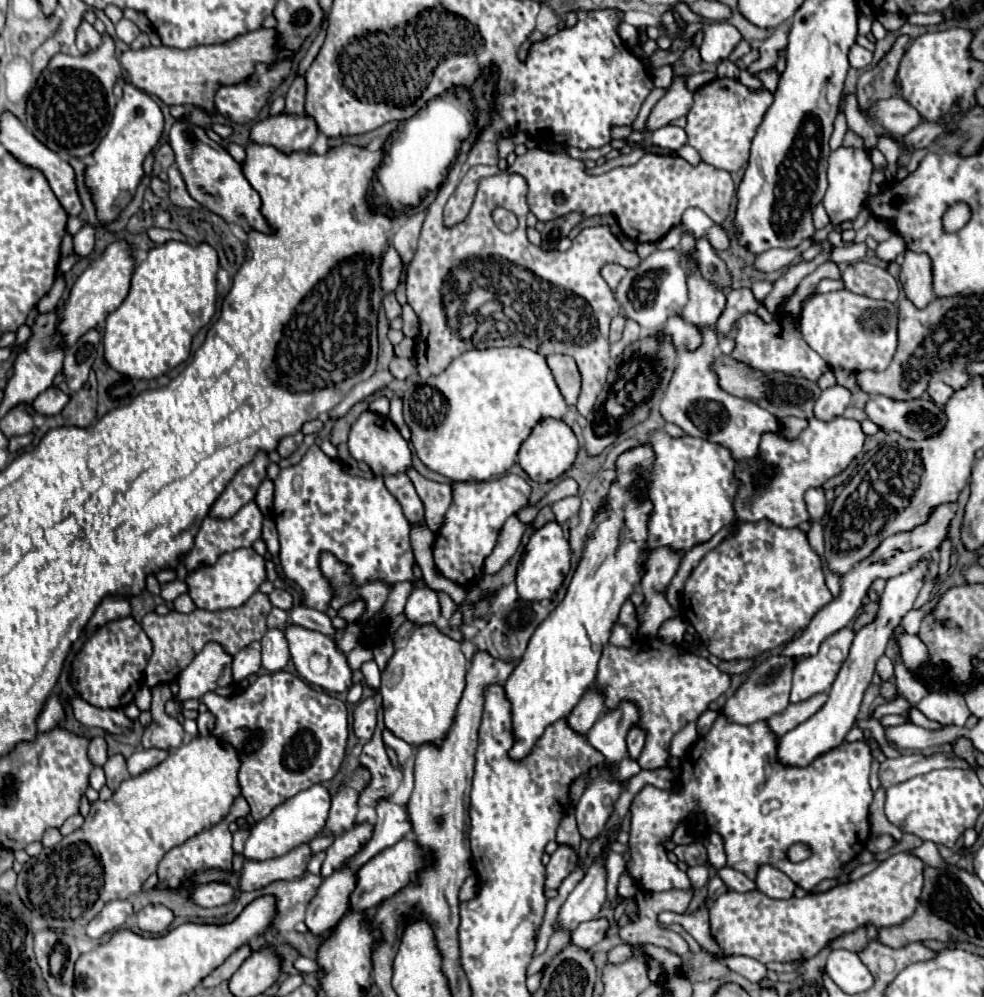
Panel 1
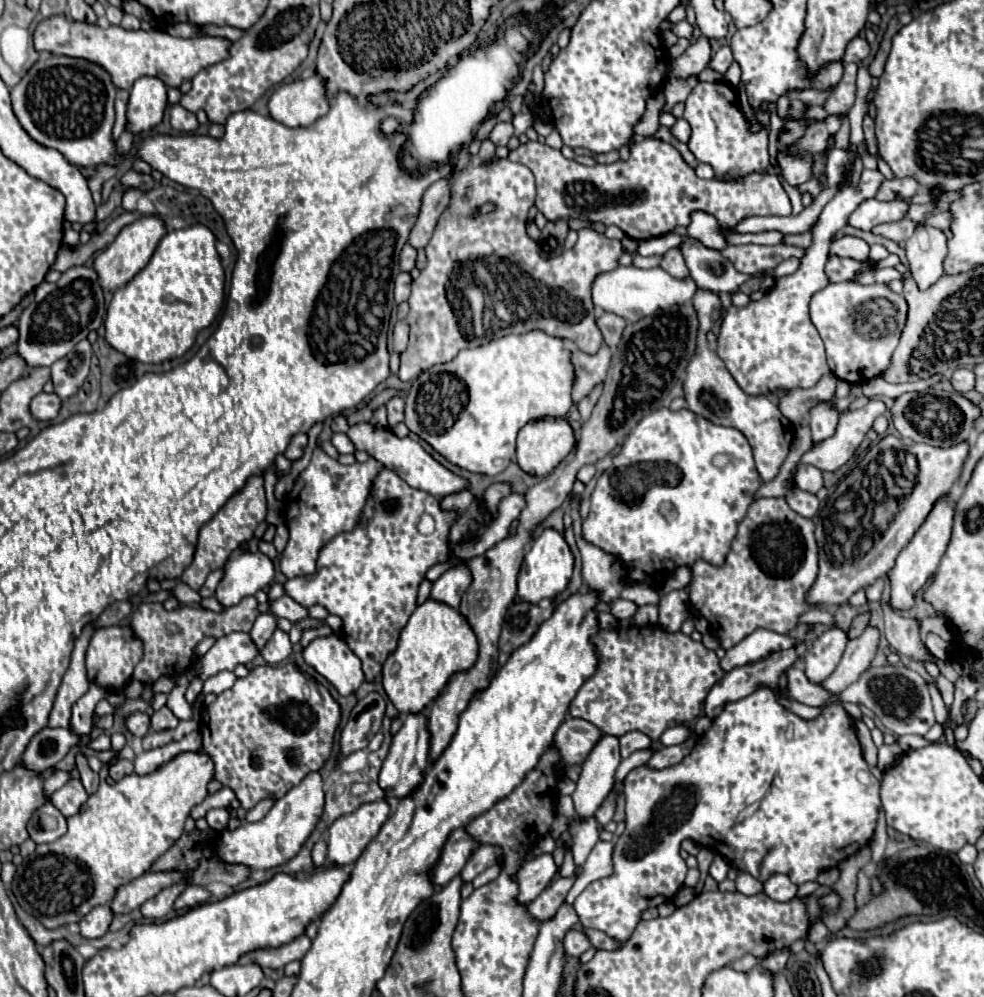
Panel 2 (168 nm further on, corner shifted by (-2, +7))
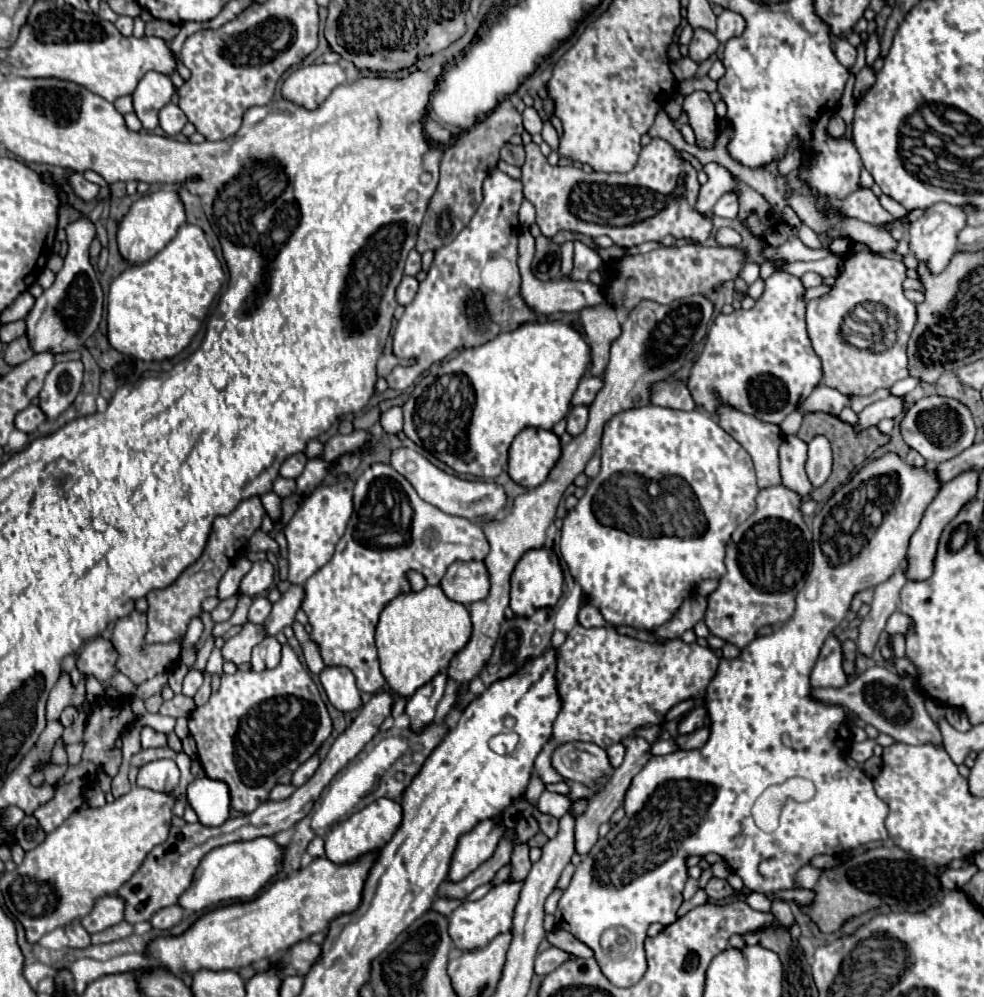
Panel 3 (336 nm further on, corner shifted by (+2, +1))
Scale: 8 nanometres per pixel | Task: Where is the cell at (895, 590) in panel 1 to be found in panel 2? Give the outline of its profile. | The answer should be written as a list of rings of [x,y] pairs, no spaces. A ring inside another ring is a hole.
[[[947,499],[937,501],[933,511],[929,513],[927,521],[919,527],[919,531],[913,535],[909,545],[899,553],[895,567],[889,571],[891,581],[891,607],[897,611],[907,611],[915,605],[915,593],[927,583],[927,579],[937,571],[937,565],[947,549],[949,537],[951,537],[951,525],[953,525],[953,507],[947,503]]]

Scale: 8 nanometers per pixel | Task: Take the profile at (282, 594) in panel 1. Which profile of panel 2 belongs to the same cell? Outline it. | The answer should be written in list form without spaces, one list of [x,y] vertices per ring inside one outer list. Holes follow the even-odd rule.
[[[383,469],[373,481],[373,489],[367,499],[359,527],[353,533],[341,533],[333,537],[333,541],[323,545],[321,551],[325,553],[319,553],[315,573],[285,581],[285,593],[305,607],[319,603],[327,607],[329,613],[339,615],[343,619],[343,639],[347,641],[349,649],[361,659],[365,679],[373,681],[375,675],[381,673],[381,665],[385,663],[387,655],[397,647],[397,637],[405,627],[405,621],[417,607],[417,589],[425,577],[425,571],[431,565],[447,559],[447,535],[455,519],[455,513],[445,513],[439,509],[437,497],[405,485],[405,481],[401,481],[397,473],[393,473],[391,469]],[[423,513],[429,513],[435,519],[435,531],[431,535],[421,535],[417,531],[417,523]]]

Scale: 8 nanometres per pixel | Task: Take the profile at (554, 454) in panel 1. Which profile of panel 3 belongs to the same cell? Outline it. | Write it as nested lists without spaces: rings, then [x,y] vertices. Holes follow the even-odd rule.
[[[527,427],[509,447],[509,475],[515,483],[531,489],[539,487],[557,459],[561,457],[561,443],[553,431]]]

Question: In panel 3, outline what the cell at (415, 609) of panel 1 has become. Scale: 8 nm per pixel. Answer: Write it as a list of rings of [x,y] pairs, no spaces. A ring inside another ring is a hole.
[[[457,561],[441,579],[445,595],[457,603],[471,605],[489,595],[489,573],[483,561]]]

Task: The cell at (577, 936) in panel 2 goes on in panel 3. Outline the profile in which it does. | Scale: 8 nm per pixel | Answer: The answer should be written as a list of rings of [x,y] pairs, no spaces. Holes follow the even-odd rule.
[[[549,947],[545,949],[543,953],[537,955],[535,959],[535,973],[537,975],[547,975],[551,971],[555,971],[561,963],[565,963],[569,959],[567,953],[563,953],[561,949],[555,949],[555,947]]]

